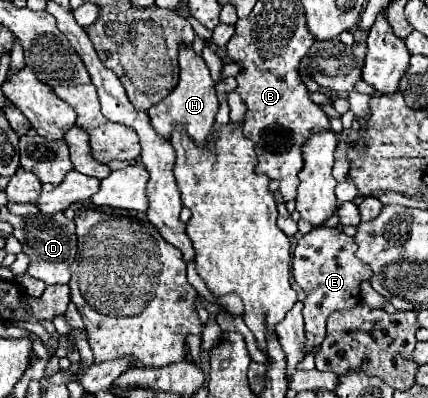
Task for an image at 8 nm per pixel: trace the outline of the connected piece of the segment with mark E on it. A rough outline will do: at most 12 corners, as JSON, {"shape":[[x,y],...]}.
{"shape":[[314,228],[294,248],[304,290],[304,352],[324,340],[326,320],[358,304],[372,270],[356,240]]}

